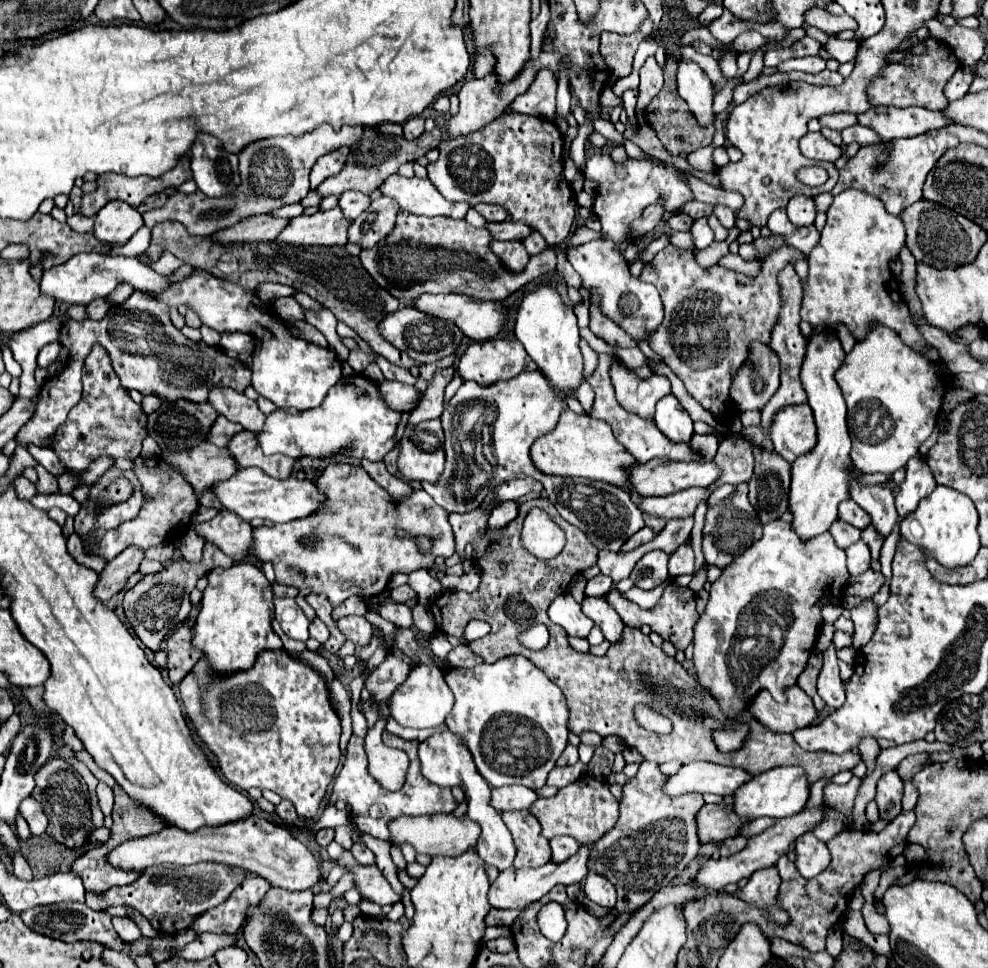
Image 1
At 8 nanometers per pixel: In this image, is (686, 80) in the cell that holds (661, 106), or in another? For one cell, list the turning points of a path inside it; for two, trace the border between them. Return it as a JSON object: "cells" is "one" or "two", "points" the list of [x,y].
{"cells":"two","points":[[679,56],[677,70],[679,94],[689,105],[689,110],[693,113],[694,119],[697,120],[698,127],[713,127]]}

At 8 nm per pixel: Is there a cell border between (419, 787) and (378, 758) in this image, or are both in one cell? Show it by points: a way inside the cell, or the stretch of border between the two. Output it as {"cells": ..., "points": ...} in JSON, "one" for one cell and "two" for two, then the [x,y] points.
{"cells":"two","points":[[364,737],[368,773],[385,790],[398,792],[405,785],[410,766],[409,755],[405,752]]}

